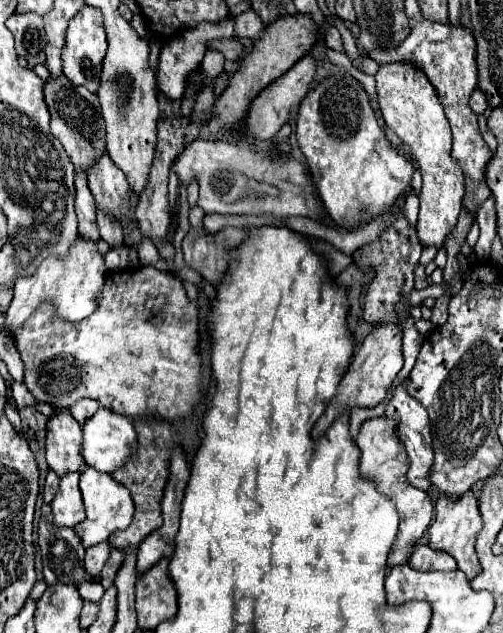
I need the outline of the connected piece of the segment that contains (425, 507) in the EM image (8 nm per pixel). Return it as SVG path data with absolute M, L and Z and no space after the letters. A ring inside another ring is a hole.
M383 417L367 419L361 425L361 431L357 435L357 447L361 451L361 457L359 457L361 477L375 483L377 491L391 497L391 501L395 501L397 513L401 517L399 535L397 535L397 541L395 541L395 545L389 553L387 563L389 563L389 567L407 563L407 559L411 555L411 547L419 541L419 537L427 531L427 527L431 523L433 503L431 503L431 499L425 491L413 487L407 481L407 477L405 477L405 473L407 473L407 453L403 451L403 447L399 447L399 443L395 443L395 435L391 435L391 423L387 423L387 419L383 419Z

